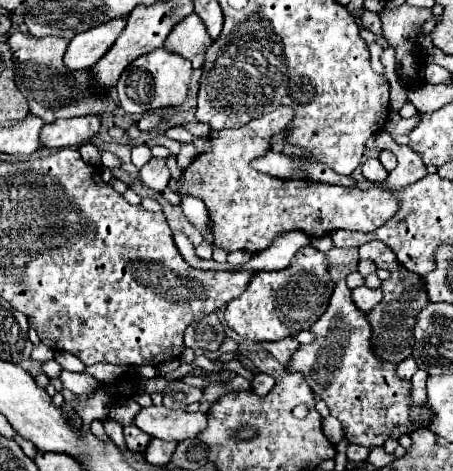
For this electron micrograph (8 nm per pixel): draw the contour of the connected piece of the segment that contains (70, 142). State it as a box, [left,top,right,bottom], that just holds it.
[42,114,100,148]

